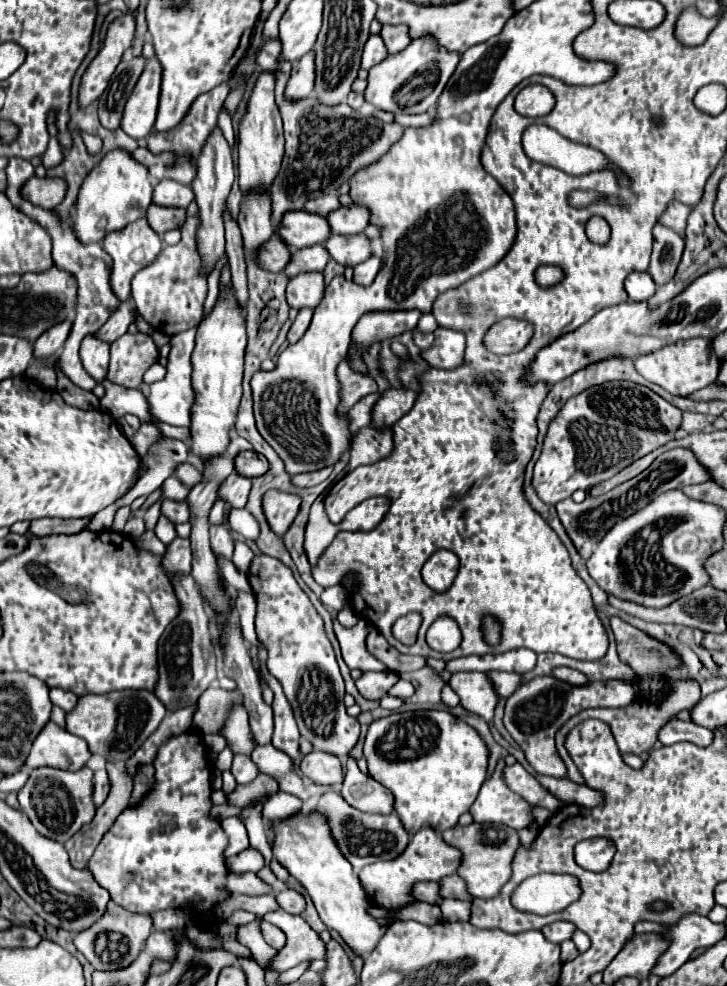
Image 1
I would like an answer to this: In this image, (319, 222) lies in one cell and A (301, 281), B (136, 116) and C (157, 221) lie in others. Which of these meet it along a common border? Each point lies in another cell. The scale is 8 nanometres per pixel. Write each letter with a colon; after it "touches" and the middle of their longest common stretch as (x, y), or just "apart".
A: apart
B: apart
C: apart

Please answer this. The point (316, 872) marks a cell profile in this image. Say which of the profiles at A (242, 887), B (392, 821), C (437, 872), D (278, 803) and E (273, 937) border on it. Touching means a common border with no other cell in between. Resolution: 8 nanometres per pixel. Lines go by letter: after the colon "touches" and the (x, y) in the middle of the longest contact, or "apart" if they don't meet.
A: apart
B: touches (334, 841)
C: touches (365, 888)
D: touches (273, 823)
E: apart

